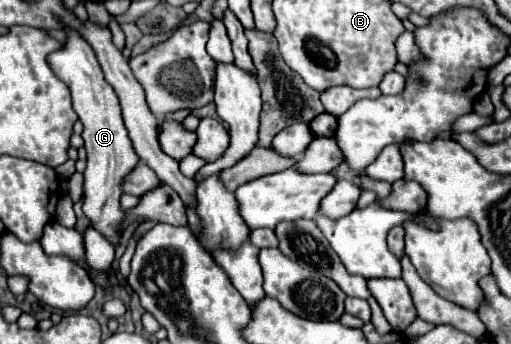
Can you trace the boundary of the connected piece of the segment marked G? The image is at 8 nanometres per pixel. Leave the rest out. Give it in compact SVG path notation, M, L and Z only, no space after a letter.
M64 27L66 41L62 43L60 49L52 51L48 55L48 65L52 71L68 85L74 101L74 111L80 117L84 131L84 149L88 153L88 167L84 171L84 213L90 219L90 225L96 227L112 245L118 245L118 225L124 219L124 213L120 209L120 183L122 179L136 167L140 161L128 131L122 123L122 111L118 107L118 97L114 95L114 89L110 83L106 83L102 67L88 45L88 41L74 29L74 27Z

